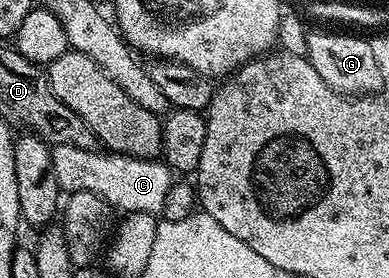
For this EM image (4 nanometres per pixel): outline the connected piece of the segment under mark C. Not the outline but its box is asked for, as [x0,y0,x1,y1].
[52,143,174,215]

